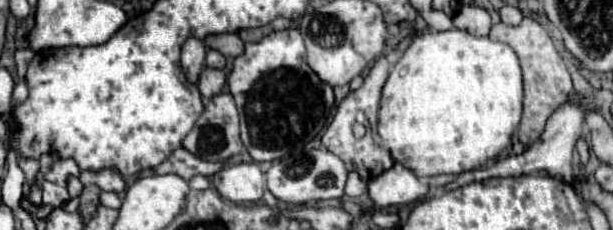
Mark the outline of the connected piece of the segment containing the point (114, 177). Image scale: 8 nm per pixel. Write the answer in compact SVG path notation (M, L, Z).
M100 169L96 173L92 171L80 171L80 177L78 177L84 185L88 183L94 183L98 185L102 191L114 191L114 193L122 193L126 189L126 183L122 179L122 175L114 169Z

